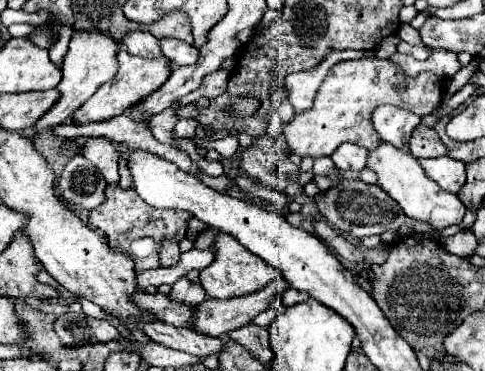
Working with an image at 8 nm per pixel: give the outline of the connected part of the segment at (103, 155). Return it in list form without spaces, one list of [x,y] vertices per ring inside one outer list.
[[[87,138],[83,146],[83,156],[101,170],[101,176],[105,178],[107,184],[119,182],[117,152],[107,138]]]

